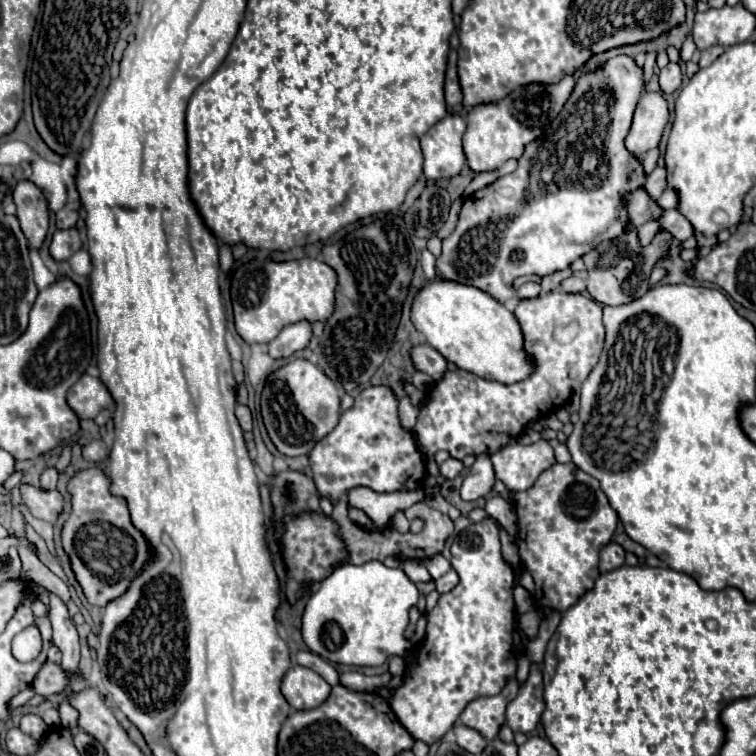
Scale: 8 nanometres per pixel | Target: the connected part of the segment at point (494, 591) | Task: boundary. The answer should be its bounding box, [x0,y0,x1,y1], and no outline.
[390,519,516,745]

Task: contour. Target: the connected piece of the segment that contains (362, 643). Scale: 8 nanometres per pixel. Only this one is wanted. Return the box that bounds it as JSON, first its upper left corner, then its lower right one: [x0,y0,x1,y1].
[302,561,418,667]

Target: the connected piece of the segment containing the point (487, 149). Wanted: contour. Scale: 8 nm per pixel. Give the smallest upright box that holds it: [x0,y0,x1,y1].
[462,77,574,173]

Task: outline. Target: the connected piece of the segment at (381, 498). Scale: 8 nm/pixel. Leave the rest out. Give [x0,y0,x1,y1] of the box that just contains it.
[348,487,424,529]

